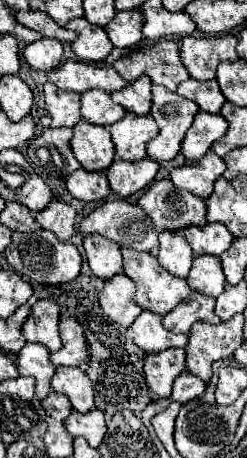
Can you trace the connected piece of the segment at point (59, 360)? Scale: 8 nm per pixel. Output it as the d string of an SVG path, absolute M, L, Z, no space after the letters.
M73 318L61 320L59 334L61 334L63 348L57 350L57 352L51 352L53 366L61 368L61 366L81 366L81 364L87 364L89 348L87 348L81 324L77 320L73 320Z

